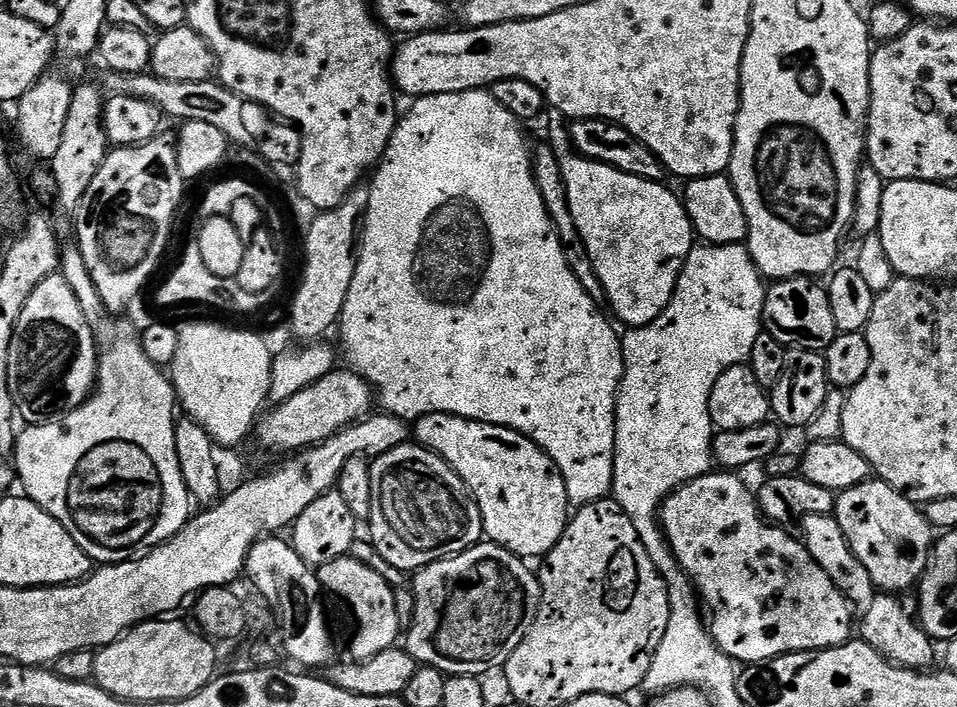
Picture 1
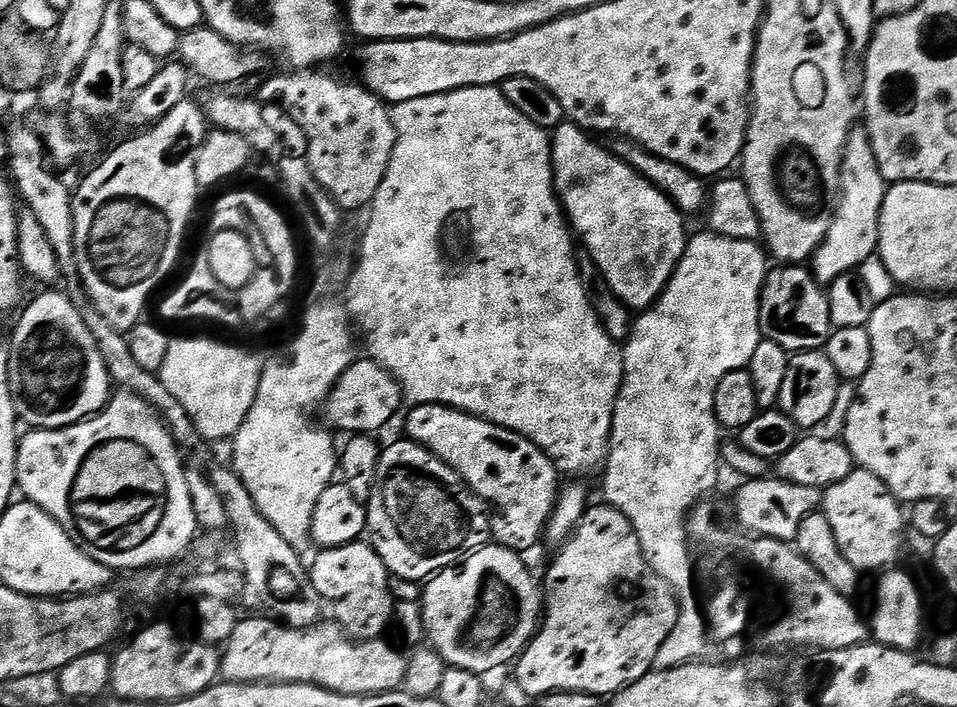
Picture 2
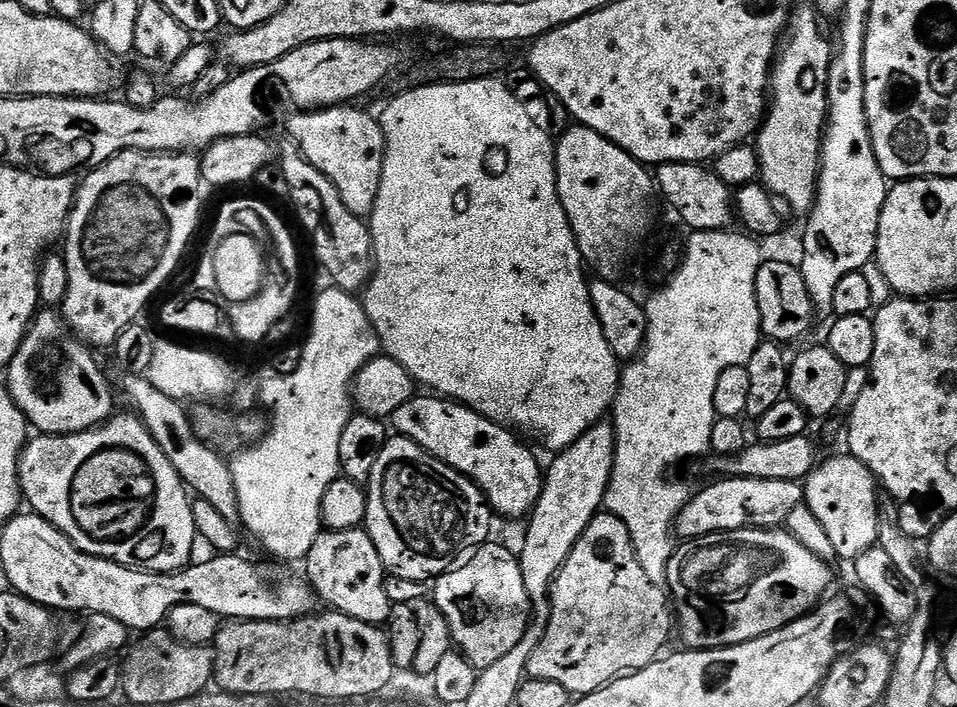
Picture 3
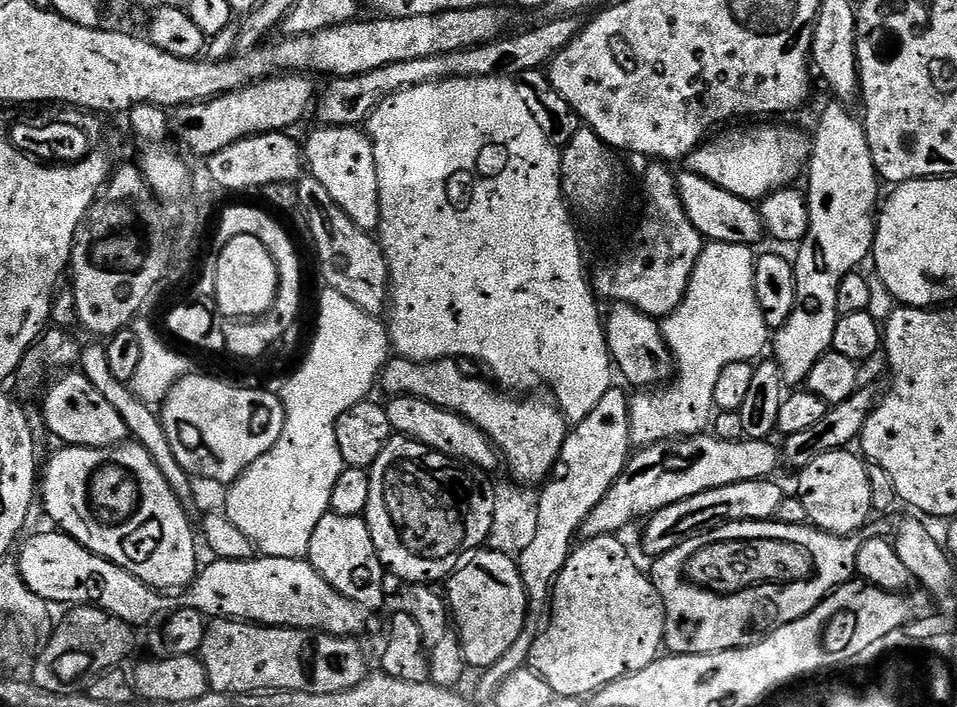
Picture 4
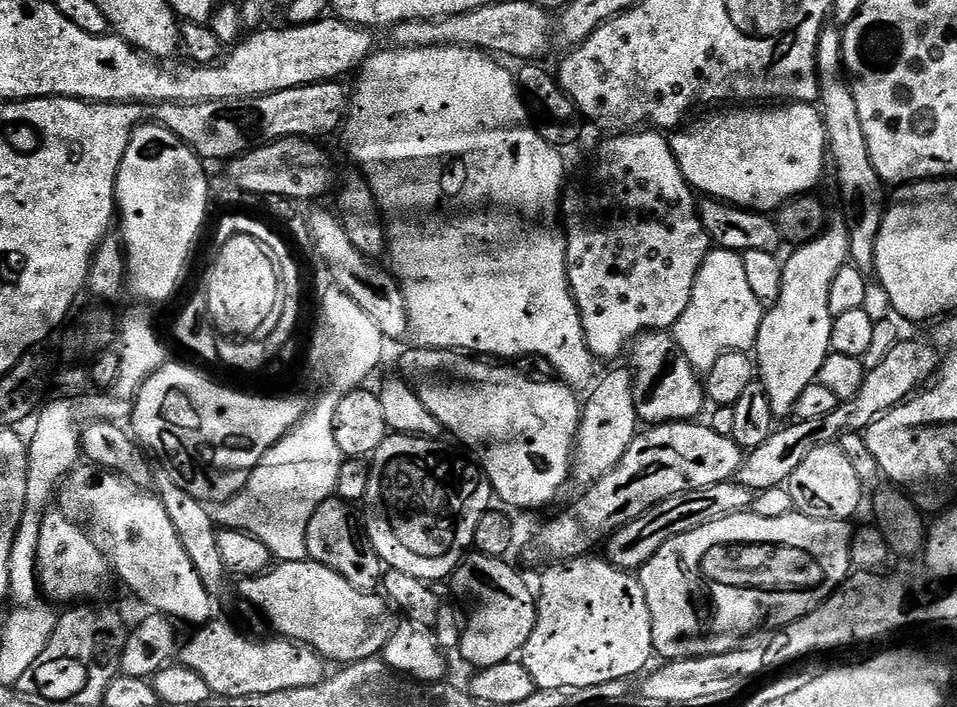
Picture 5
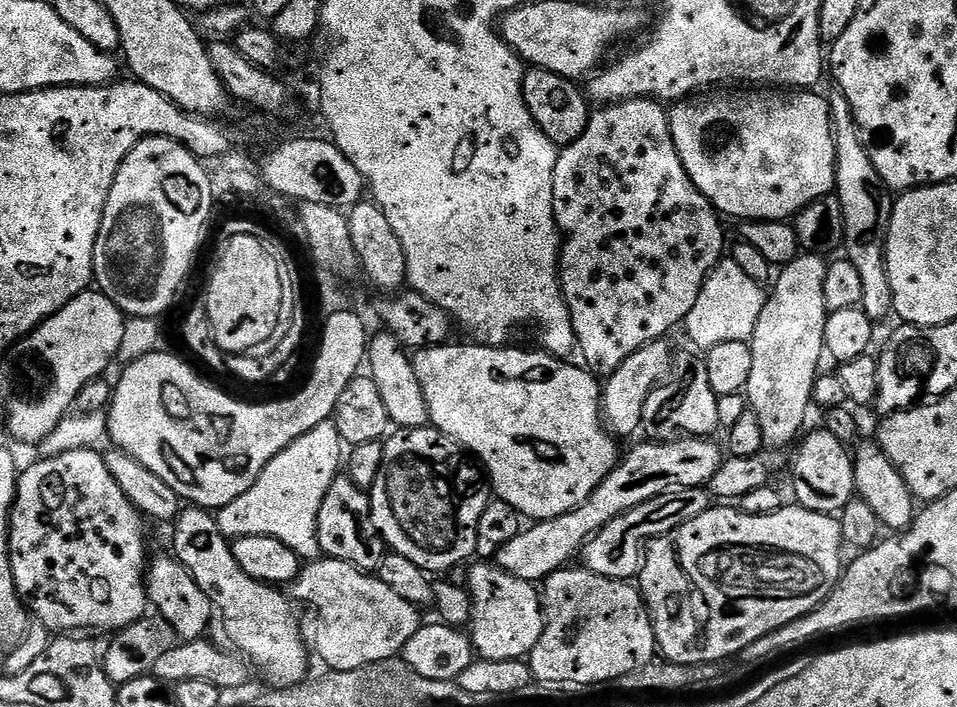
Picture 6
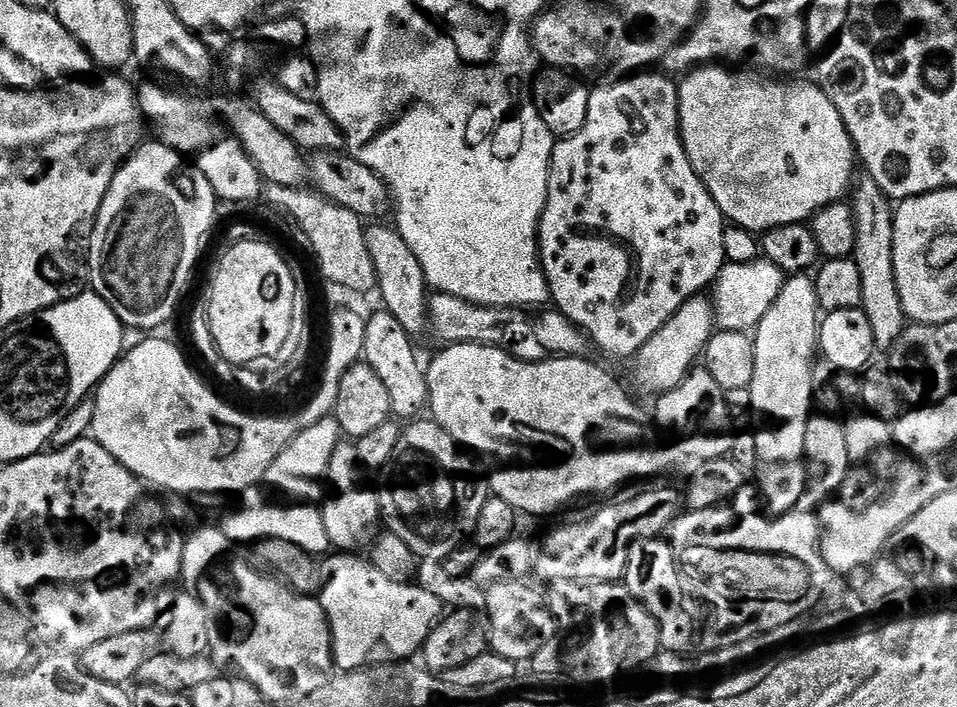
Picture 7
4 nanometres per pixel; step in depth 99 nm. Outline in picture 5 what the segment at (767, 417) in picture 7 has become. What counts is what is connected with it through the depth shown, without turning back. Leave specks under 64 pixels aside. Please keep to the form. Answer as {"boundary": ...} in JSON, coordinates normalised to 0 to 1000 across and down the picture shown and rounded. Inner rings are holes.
{"boundary":[[[870,315],[857,335],[845,345],[837,345],[824,368],[818,369],[817,416],[813,427],[798,443],[798,453],[794,457],[792,478],[788,488],[788,513],[792,522],[792,537],[798,545],[800,562],[804,563],[805,580],[811,591],[827,590],[832,581],[834,562],[842,546],[854,542],[859,512],[865,505],[869,485],[869,454],[867,444],[867,405],[876,382],[887,372],[886,325],[881,315]]]}

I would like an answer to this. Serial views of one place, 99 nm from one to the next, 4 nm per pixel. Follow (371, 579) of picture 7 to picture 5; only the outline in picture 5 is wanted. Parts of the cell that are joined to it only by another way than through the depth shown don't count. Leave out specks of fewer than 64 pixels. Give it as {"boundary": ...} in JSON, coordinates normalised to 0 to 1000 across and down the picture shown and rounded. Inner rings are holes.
{"boundary":[[[323,791],[298,792],[272,815],[254,816],[250,826],[252,846],[277,866],[294,901],[322,911],[355,942],[396,929],[416,881],[415,867],[400,842],[371,832],[357,812]]]}

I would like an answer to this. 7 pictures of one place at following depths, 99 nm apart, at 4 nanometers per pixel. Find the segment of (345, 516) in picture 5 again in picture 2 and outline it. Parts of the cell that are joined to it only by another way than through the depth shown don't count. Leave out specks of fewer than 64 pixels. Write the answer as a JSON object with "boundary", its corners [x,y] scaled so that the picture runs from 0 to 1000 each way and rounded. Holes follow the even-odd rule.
{"boundary":[[[373,767],[371,769],[363,769],[362,772],[353,772],[352,775],[335,775],[329,782],[331,786],[327,789],[326,798],[324,792],[324,813],[326,818],[326,827],[328,835],[332,835],[335,850],[348,854],[347,866],[349,870],[350,881],[354,883],[361,894],[370,905],[395,905],[402,898],[401,893],[406,893],[408,884],[412,877],[412,847],[410,849],[410,832],[405,827],[405,820],[408,822],[408,810],[405,802],[399,795],[399,789],[394,781],[389,775],[388,768],[385,767]]]}

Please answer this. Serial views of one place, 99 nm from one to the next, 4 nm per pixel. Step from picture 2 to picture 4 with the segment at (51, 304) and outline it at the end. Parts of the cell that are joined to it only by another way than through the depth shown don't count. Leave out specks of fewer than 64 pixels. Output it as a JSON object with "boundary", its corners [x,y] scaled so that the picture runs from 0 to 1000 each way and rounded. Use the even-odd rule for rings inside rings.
{"boundary":[[[83,523],[72,525],[64,537],[53,539],[52,547],[45,556],[46,563],[46,600],[63,621],[62,627],[76,634],[112,634],[120,631],[135,621],[132,597],[127,597],[123,580],[102,557],[102,546],[96,545],[94,535],[90,535]]]}

